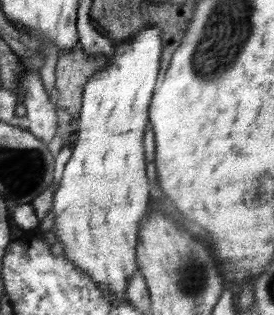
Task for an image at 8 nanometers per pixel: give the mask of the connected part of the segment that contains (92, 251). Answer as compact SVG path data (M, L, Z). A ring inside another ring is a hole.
M147 27L141 33L123 44L113 44L114 53L113 59L108 60L107 67L103 71L95 73L84 87L84 95L82 96L82 110L77 117L79 130L75 133L77 141L73 142L72 155L65 165L63 176L59 187L54 194L52 202L52 210L55 213L53 230L56 234L56 239L63 244L64 256L70 260L77 268L82 268L83 272L87 273L99 288L102 288L109 294L126 294L127 281L133 277L133 274L138 272L138 253L137 246L139 243L139 222L145 216L147 210L147 202L149 202L149 180L147 180L147 172L145 172L145 156L143 156L143 134L147 130L147 110L150 110L151 98L153 96L153 88L155 88L155 80L157 78L157 70L161 70L163 38L161 29L157 27Z

